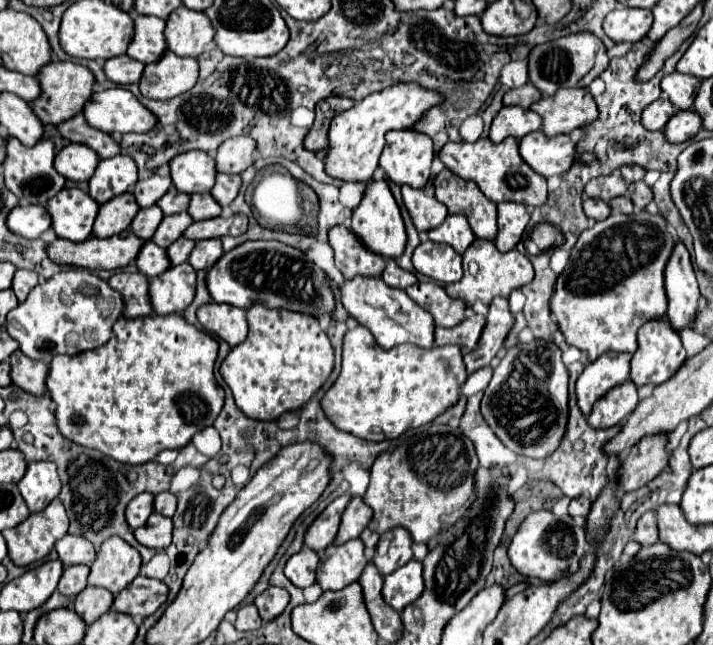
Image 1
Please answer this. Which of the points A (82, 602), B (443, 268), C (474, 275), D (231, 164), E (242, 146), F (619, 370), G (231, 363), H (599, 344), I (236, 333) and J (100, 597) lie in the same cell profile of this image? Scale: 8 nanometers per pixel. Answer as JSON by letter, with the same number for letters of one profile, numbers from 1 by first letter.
{"A":1,"B":2,"C":3,"D":4,"E":4,"F":5,"G":6,"H":7,"I":8,"J":1}

